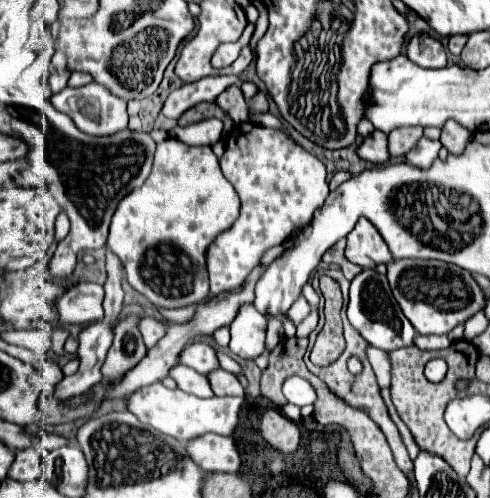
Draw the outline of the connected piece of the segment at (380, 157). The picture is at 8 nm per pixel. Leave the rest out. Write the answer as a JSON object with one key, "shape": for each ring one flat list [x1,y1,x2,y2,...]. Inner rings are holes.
{"shape":[[375,130,371,136,367,136,361,146,357,146,357,156,361,160,373,162,373,164,383,164,389,160,387,154,387,136,379,130]]}

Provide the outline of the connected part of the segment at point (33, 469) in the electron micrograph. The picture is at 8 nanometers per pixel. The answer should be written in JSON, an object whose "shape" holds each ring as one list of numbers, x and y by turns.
{"shape":[[37,448,19,450,15,454,15,460,13,460,7,476,13,478,13,480,21,480,21,482,39,478,41,476,41,458,43,458,43,454,45,452,41,452]]}

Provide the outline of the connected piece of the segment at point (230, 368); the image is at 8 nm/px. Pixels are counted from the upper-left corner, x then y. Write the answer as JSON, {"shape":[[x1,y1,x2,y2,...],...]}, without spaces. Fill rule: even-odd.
{"shape":[[217,350,217,358,219,358,219,366,221,366,223,370,227,370,227,372,231,372,231,374,241,374,241,372,243,372,241,366,239,366,227,352]]}

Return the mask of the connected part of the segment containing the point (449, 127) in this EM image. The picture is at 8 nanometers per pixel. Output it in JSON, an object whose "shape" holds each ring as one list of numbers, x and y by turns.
{"shape":[[447,120,447,124,441,128,441,138,439,142,449,150,449,154,461,154,467,146,467,140,473,132,467,132,467,128,463,128,461,124,457,124,455,120]]}

